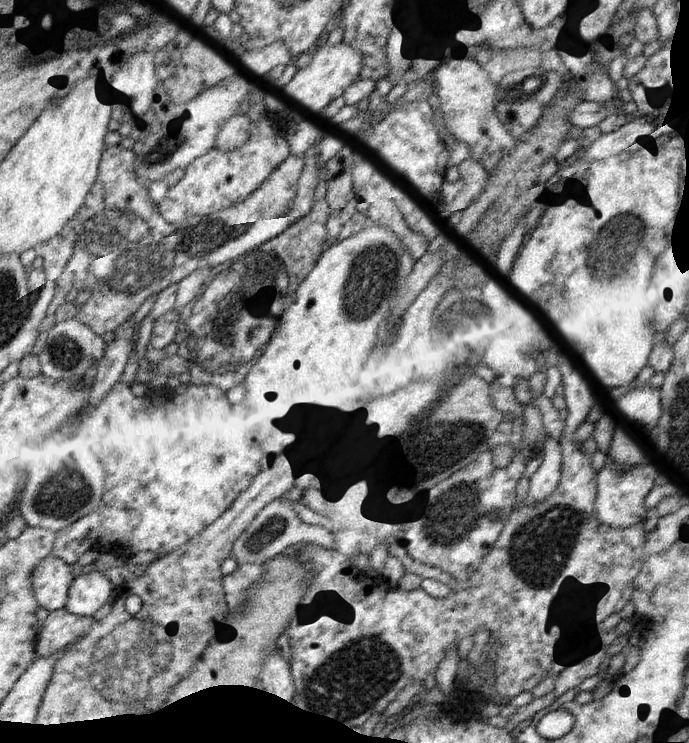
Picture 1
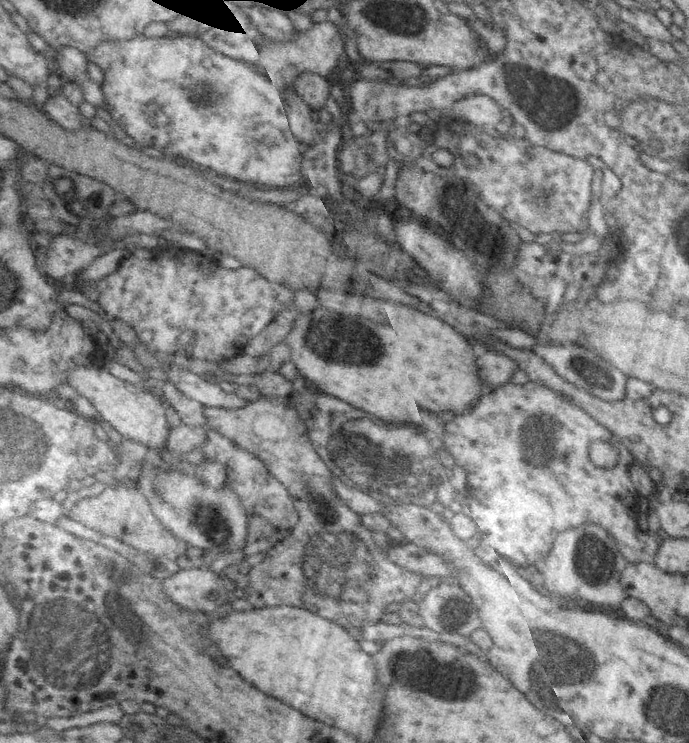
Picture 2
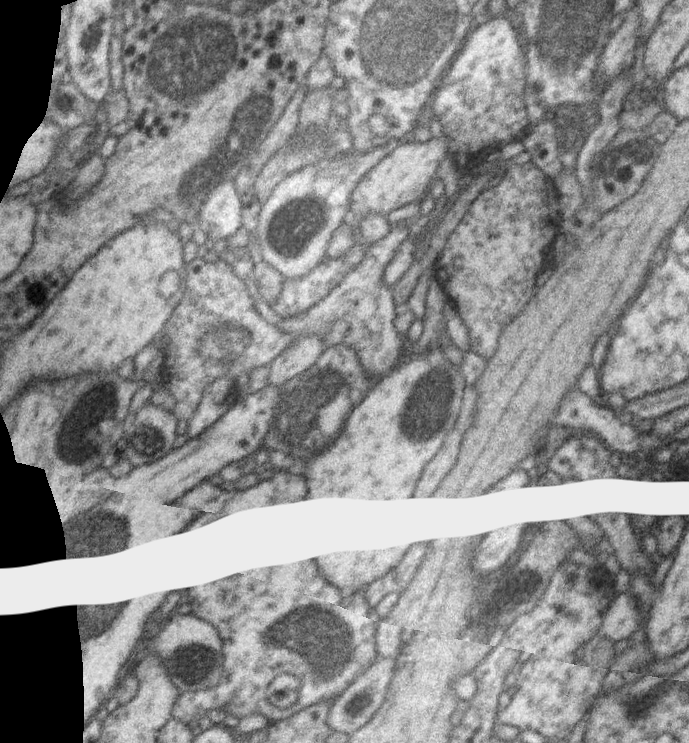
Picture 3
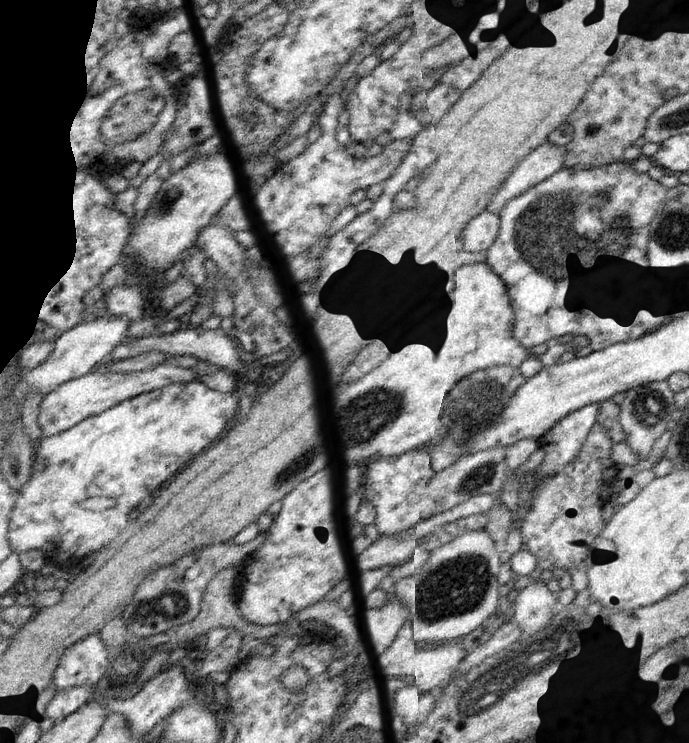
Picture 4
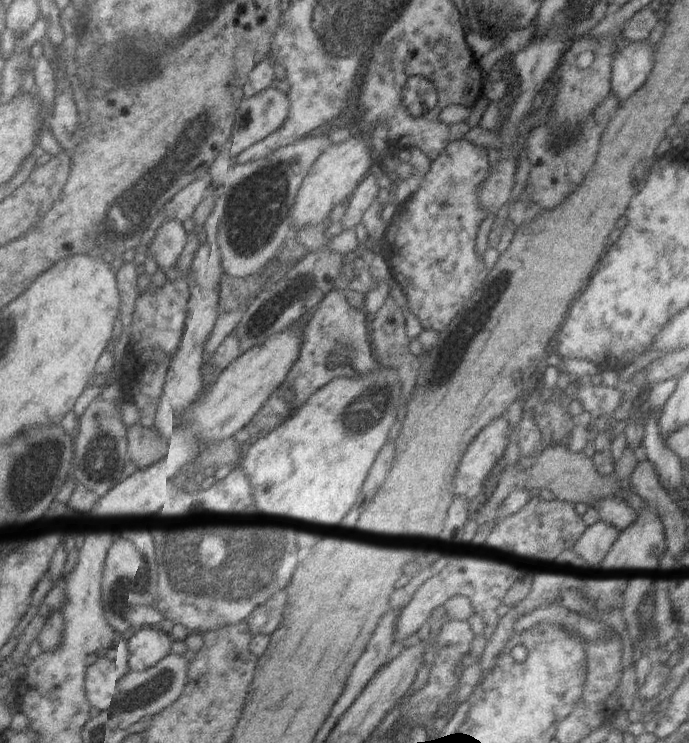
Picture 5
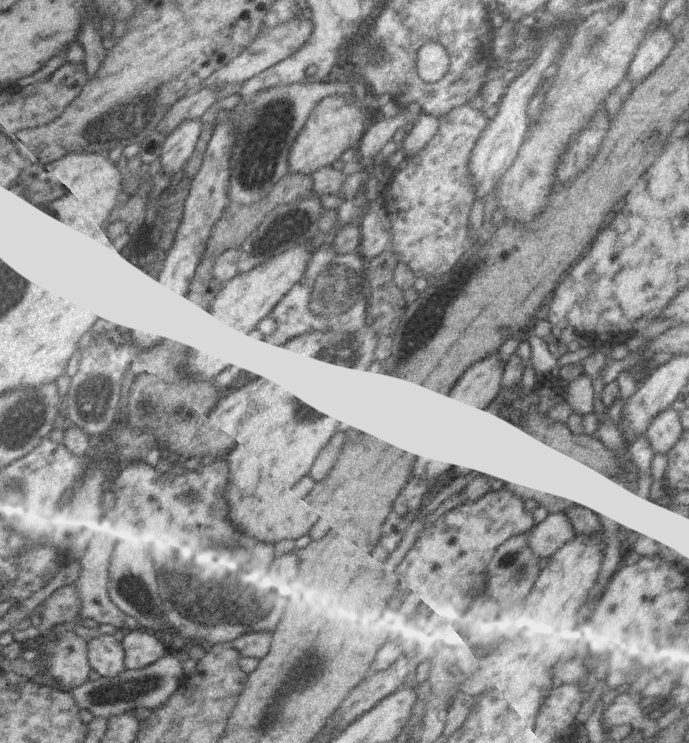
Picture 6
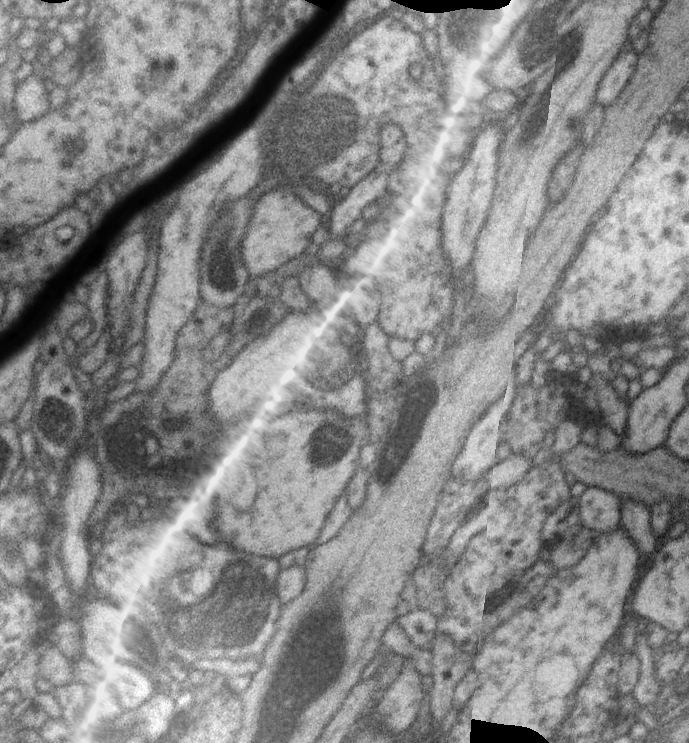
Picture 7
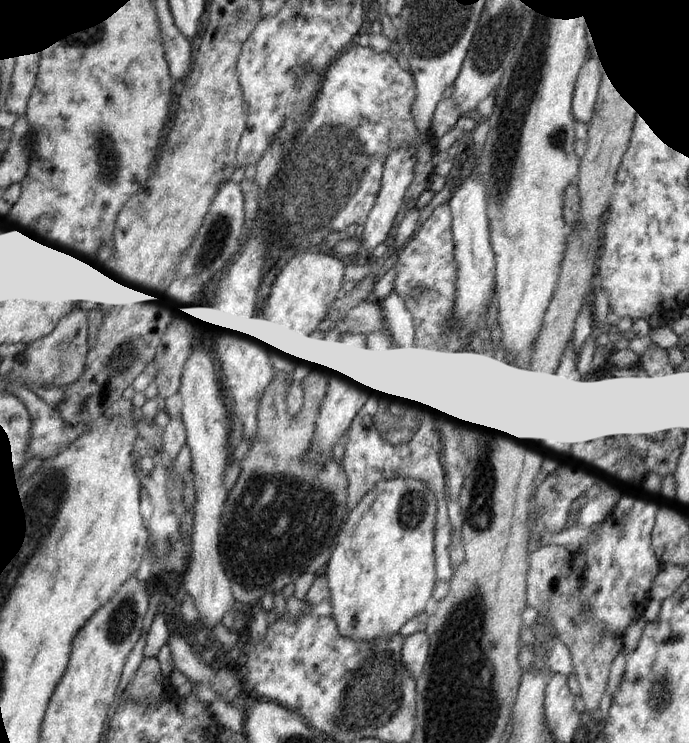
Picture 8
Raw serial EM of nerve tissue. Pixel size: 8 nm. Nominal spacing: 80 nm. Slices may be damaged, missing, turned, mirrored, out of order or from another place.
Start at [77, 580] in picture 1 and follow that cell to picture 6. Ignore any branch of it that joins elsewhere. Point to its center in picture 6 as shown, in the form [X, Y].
[142, 647]

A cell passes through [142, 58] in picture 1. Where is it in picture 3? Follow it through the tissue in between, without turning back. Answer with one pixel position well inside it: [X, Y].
[221, 216]

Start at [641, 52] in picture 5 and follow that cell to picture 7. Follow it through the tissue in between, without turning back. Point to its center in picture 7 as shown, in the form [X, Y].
[616, 79]

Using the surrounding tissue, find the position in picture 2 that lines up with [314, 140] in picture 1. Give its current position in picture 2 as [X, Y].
[196, 403]

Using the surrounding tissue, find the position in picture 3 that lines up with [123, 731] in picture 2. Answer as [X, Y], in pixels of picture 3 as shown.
[97, 102]

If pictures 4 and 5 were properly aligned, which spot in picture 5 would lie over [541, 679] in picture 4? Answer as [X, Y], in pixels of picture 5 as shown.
[145, 157]

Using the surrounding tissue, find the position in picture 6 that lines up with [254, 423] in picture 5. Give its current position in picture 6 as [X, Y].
[219, 379]

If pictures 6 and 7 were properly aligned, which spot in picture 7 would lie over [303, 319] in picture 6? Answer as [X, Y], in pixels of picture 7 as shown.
[301, 387]

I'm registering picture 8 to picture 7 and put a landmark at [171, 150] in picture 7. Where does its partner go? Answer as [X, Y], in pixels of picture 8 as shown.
[130, 212]

